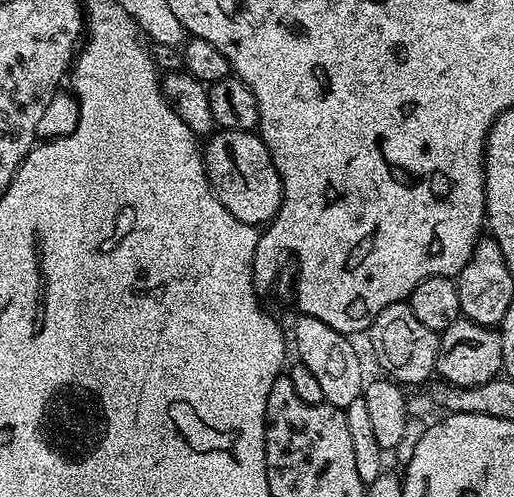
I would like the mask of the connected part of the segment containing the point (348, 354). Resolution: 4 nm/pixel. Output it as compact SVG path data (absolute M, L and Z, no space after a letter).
M299 314L292 333L292 345L298 353L297 360L306 366L316 378L323 402L345 410L356 398L363 394L362 367L351 341L345 334L336 331L320 319Z

